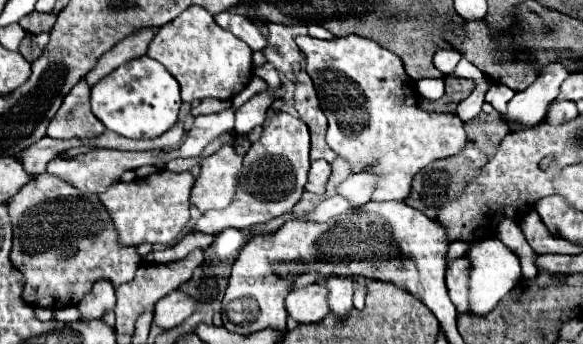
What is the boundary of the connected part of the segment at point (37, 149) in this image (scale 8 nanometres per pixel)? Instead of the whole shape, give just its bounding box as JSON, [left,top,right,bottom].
[17,137,83,175]

